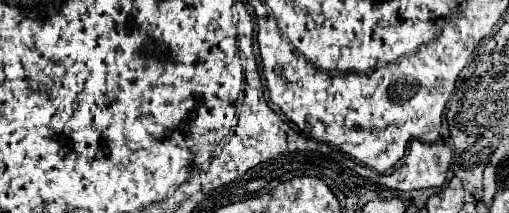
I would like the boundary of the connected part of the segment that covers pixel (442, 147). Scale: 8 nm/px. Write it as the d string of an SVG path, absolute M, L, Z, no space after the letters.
M413 140L403 164L393 174L383 174L381 184L393 190L441 188L447 180L451 164L451 148L447 144L425 144Z

